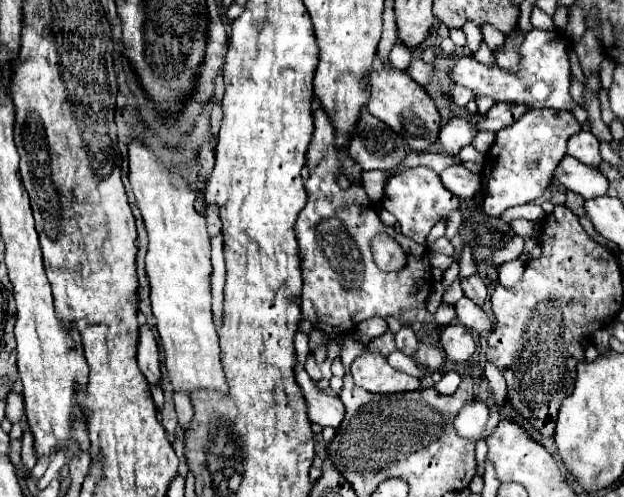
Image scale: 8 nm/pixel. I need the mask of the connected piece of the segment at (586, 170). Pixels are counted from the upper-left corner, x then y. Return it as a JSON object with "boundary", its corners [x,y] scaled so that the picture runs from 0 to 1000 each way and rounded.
{"boundary":[[[913,312],[897,324],[888,352],[907,380],[929,388],[936,400],[971,392],[974,384],[974,360],[958,336],[942,336]]]}

